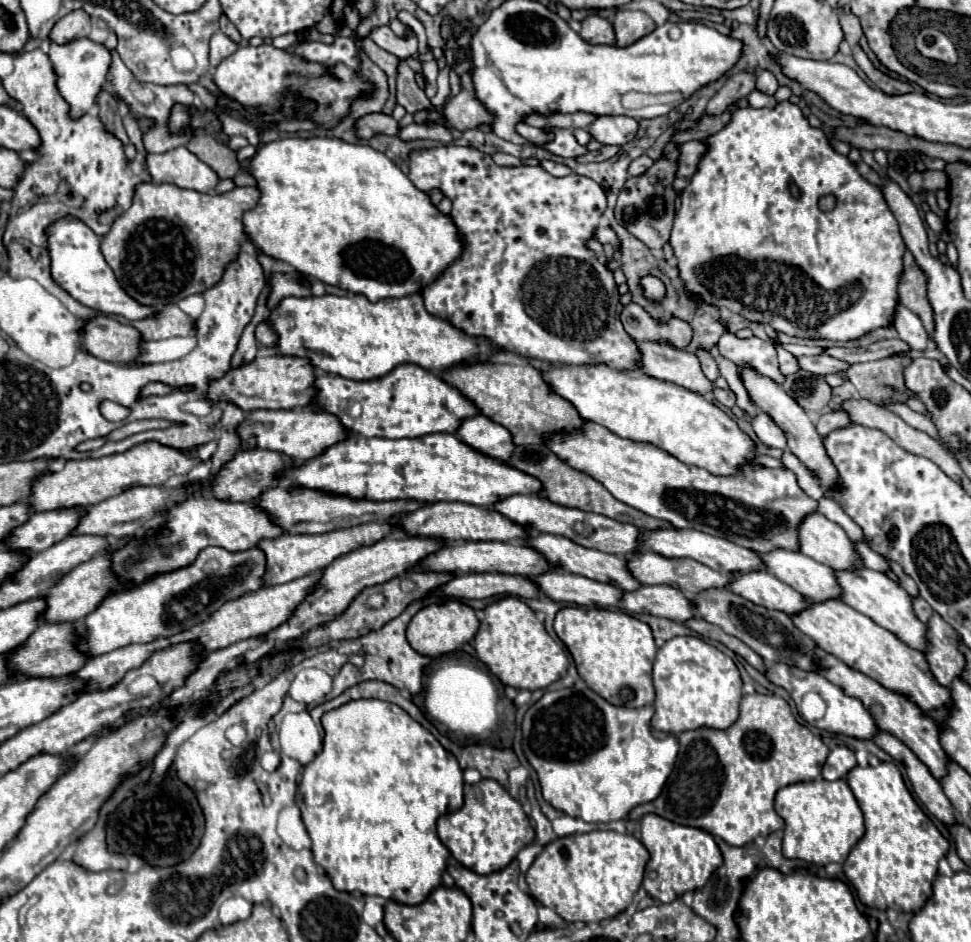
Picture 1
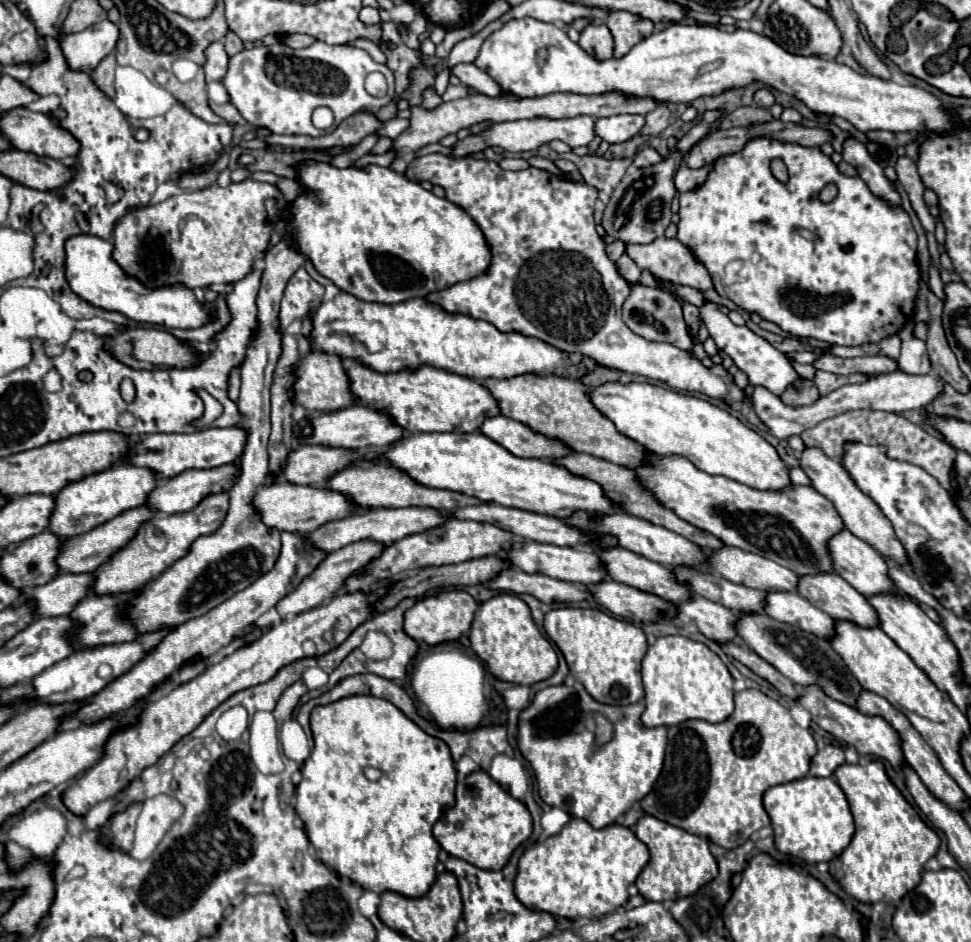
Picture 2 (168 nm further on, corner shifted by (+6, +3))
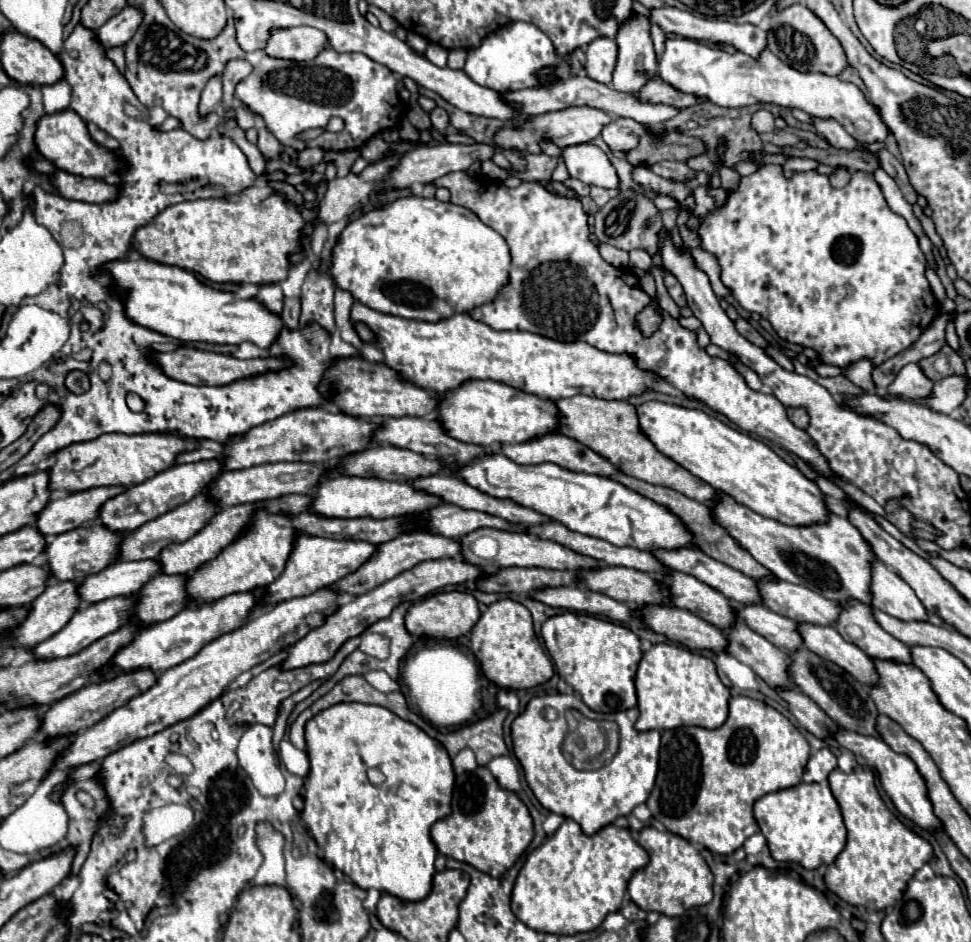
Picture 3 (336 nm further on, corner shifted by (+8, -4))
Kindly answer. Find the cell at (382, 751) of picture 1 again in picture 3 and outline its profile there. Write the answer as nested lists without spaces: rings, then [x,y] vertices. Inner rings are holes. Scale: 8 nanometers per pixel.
[[[361,702],[335,704],[313,716],[305,726],[305,740],[311,770],[305,776],[305,804],[301,820],[323,850],[323,860],[341,870],[363,890],[377,888],[379,892],[393,894],[401,900],[423,900],[431,892],[437,856],[429,830],[437,820],[451,814],[455,784],[451,758],[443,744],[429,738],[421,728],[401,720],[387,708]],[[369,768],[383,770],[385,782],[379,786],[369,784],[365,774]]]

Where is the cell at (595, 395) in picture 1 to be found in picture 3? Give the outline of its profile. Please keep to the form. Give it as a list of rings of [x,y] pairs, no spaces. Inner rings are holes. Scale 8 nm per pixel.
[[[659,400],[639,404],[637,416],[639,430],[663,456],[675,460],[679,466],[711,484],[715,490],[735,496],[735,500],[747,504],[747,508],[753,512],[791,526],[815,524],[827,518],[823,494],[817,484],[807,480],[797,468],[789,466],[769,446],[751,438],[749,434],[743,434],[701,410],[689,410]]]

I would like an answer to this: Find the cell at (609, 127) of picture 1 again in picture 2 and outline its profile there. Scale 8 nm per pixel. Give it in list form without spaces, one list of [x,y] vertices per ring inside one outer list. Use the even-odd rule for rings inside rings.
[[[615,115],[597,119],[595,133],[607,143],[625,143],[633,139],[645,125],[643,115]]]

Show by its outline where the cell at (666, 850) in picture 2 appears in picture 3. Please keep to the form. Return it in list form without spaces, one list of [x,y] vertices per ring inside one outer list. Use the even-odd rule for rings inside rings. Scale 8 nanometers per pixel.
[[[645,826],[639,832],[639,844],[647,850],[651,860],[645,868],[633,874],[627,892],[641,910],[655,910],[665,916],[681,916],[685,910],[707,904],[713,898],[713,874],[689,840],[657,826]]]

